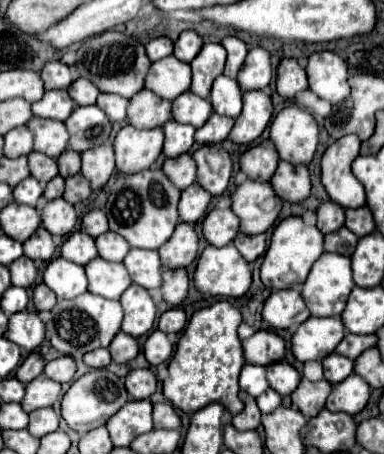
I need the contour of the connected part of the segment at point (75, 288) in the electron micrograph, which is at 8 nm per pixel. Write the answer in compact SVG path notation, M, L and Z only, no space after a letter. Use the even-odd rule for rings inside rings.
M64 257L52 259L44 271L44 283L56 293L58 299L74 299L88 287L84 267L66 261Z

